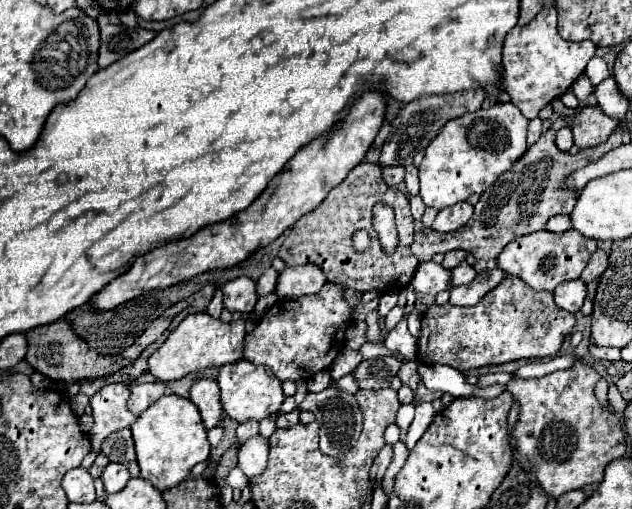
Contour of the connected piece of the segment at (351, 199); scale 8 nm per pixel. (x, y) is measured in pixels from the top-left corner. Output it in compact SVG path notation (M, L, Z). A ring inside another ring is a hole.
M362 162L358 164L348 178L330 190L326 200L310 214L302 216L292 230L288 232L278 256L286 262L286 266L300 266L300 264L316 264L328 282L352 288L356 292L398 292L410 284L414 272L418 268L418 258L414 258L410 244L414 240L414 220L410 214L408 198L402 190L386 186L382 180L382 170L378 164ZM372 202L392 204L398 218L398 232L400 232L400 246L394 254L384 254L376 232L372 228ZM356 230L366 230L370 236L370 248L366 254L358 254L352 246L352 236Z

